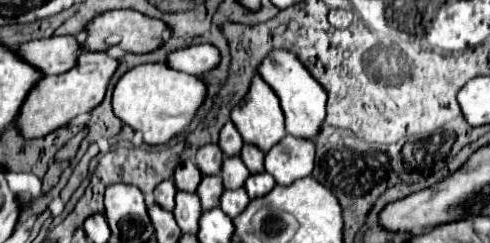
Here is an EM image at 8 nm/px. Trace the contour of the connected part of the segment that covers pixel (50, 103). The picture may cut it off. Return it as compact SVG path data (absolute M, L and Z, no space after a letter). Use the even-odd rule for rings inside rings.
M82 50L78 56L78 66L72 68L66 74L58 76L44 76L38 86L34 86L22 104L20 116L16 118L16 124L24 138L40 138L46 136L62 126L66 126L72 118L76 118L82 112L94 110L106 94L106 86L112 78L112 74L118 70L120 62L106 52L88 52Z

